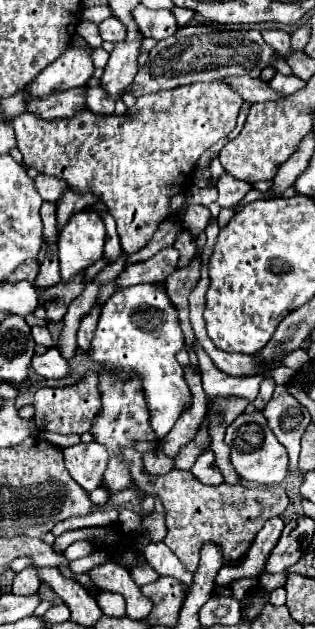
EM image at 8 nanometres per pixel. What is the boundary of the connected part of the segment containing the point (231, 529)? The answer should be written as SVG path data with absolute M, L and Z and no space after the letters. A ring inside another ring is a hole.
M134 449L124 451L124 463L128 463L130 475L142 489L152 489L152 493L160 495L166 507L168 535L164 543L174 551L186 571L196 573L200 561L200 547L204 543L220 545L224 551L224 565L236 565L248 553L256 533L264 527L270 517L280 517L288 507L288 495L280 485L272 485L266 489L244 487L238 483L236 487L222 485L204 485L190 471L168 471L166 475L146 475L142 455Z

